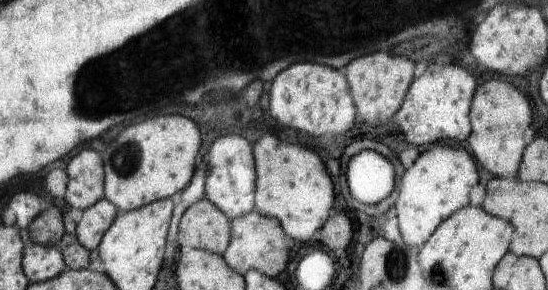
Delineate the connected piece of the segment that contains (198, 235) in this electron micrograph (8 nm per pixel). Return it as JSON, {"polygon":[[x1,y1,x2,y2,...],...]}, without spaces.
{"polygon":[[206,197,181,216,176,245,223,255,230,242,230,219]]}

